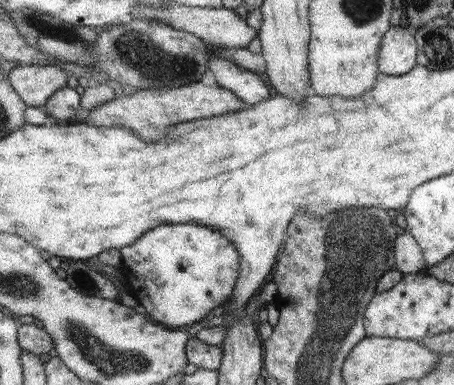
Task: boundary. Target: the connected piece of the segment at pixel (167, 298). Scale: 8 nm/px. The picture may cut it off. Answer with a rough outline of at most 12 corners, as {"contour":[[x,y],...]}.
{"contour":[[192,223],[120,247],[155,322],[184,329],[228,301],[236,245]]}

